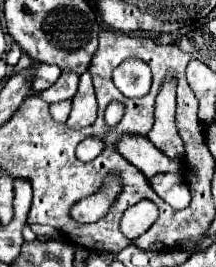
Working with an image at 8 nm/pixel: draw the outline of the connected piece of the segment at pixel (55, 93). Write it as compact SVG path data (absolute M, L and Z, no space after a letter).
M67 71L67 73L61 73L61 77L55 81L55 85L51 85L45 91L39 91L37 95L47 103L71 99L77 91L77 83L79 83L79 75L73 71Z

